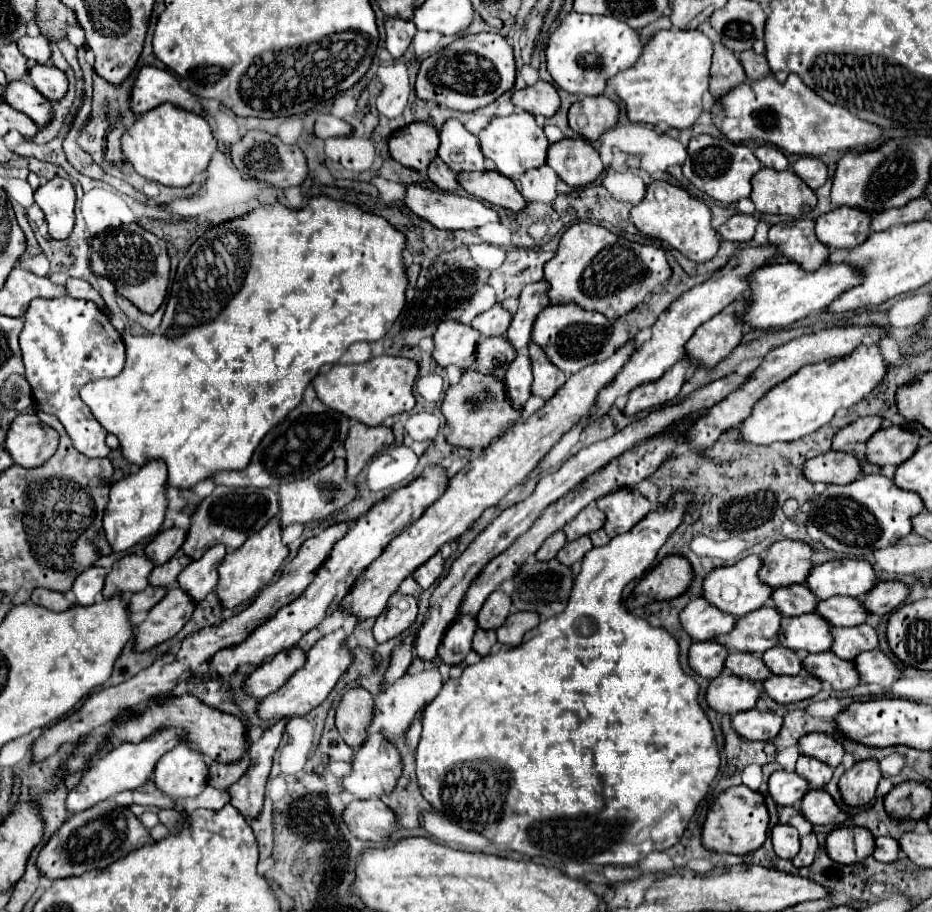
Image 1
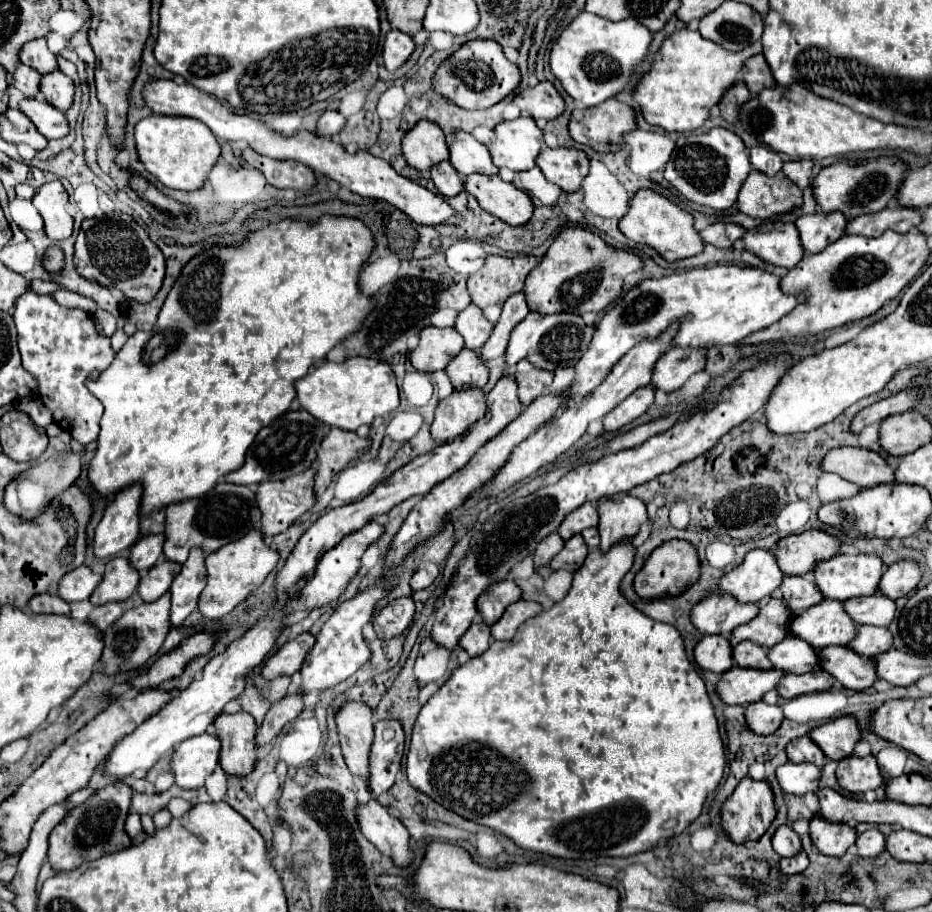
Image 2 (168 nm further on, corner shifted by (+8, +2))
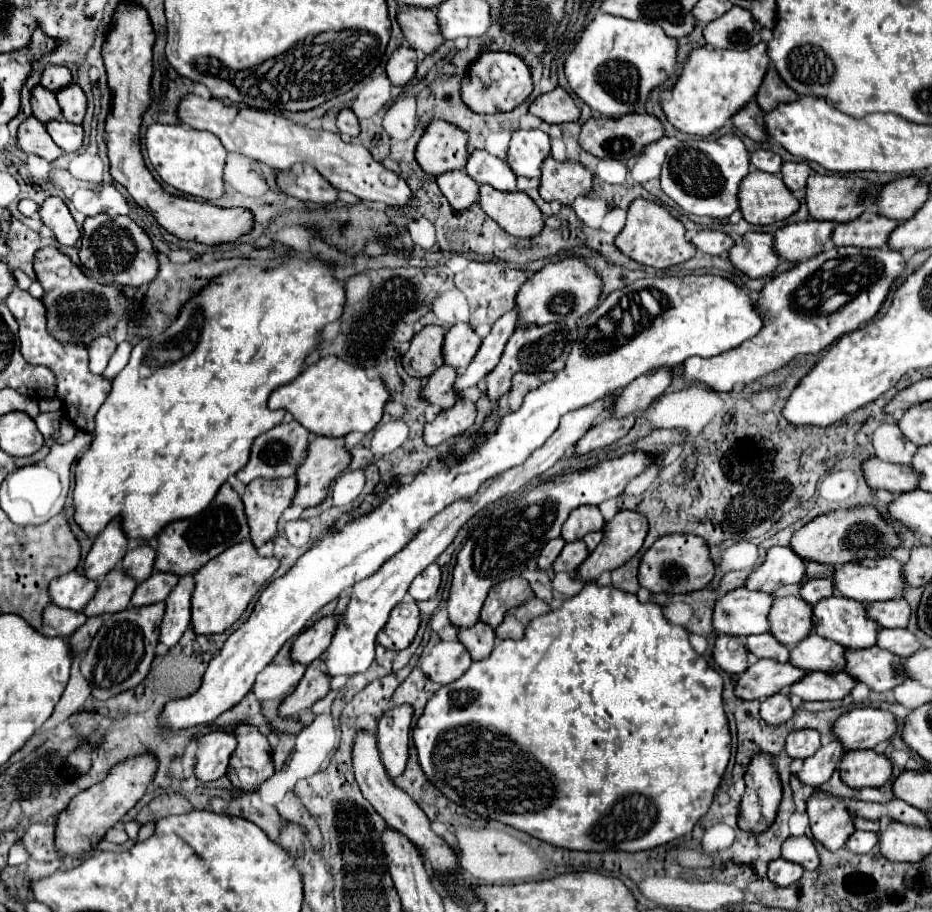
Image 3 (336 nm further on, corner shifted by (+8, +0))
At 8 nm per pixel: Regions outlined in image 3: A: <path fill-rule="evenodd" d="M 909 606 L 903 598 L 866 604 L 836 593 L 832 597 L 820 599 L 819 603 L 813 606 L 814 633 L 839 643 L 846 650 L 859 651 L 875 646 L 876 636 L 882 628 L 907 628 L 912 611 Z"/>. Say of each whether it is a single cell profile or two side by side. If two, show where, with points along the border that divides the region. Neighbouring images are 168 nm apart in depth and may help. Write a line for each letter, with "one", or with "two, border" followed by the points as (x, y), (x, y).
A: two, border (866, 604), (866, 613), (882, 627)

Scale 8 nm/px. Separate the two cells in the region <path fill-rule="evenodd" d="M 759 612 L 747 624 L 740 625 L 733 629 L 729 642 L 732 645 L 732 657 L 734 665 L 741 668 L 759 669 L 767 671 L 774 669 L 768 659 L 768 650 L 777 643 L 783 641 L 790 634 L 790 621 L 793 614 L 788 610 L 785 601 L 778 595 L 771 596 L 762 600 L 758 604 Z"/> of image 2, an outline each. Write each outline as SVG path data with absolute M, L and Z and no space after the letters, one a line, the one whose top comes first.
M774 595L762 600L758 608L756 617L747 624L733 629L729 638L732 647L741 641L748 640L769 650L790 634L790 621L793 614L780 596Z
M741 641L732 647L734 665L741 668L759 669L767 671L774 669L768 659L768 650L754 641Z

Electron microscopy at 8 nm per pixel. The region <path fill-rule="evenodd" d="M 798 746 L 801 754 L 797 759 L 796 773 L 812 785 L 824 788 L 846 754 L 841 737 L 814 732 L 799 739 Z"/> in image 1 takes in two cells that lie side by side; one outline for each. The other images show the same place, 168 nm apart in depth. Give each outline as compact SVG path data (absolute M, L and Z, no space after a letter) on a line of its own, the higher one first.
M823 732L804 735L799 739L798 746L802 755L823 760L831 768L837 768L846 754L841 737Z
M800 754L796 764L796 773L802 775L814 786L824 788L832 779L834 768L831 768L823 760Z

